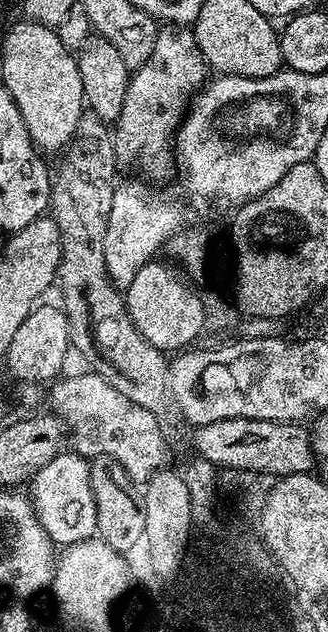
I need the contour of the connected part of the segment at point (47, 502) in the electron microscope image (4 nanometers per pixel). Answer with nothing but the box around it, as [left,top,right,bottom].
[28,452,97,547]

